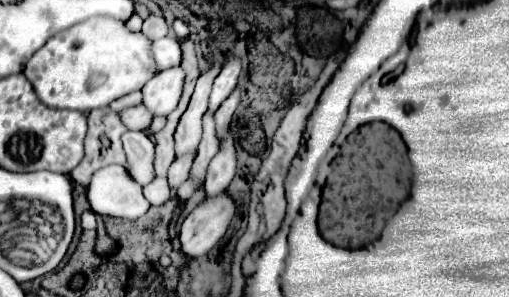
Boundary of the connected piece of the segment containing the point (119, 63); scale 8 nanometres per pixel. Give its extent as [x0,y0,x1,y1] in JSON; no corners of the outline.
[25,16,157,114]

